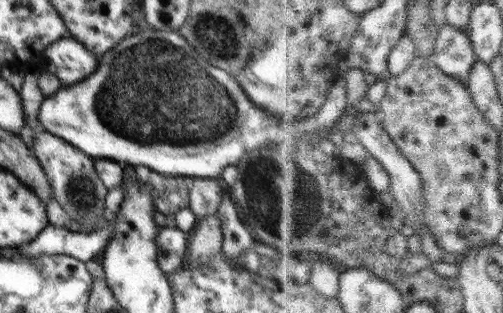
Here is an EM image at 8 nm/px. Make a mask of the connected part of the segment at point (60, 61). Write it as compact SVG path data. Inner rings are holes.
M64 35L43 51L48 58L48 66L44 71L57 75L65 87L82 82L99 65L100 58L70 35Z

